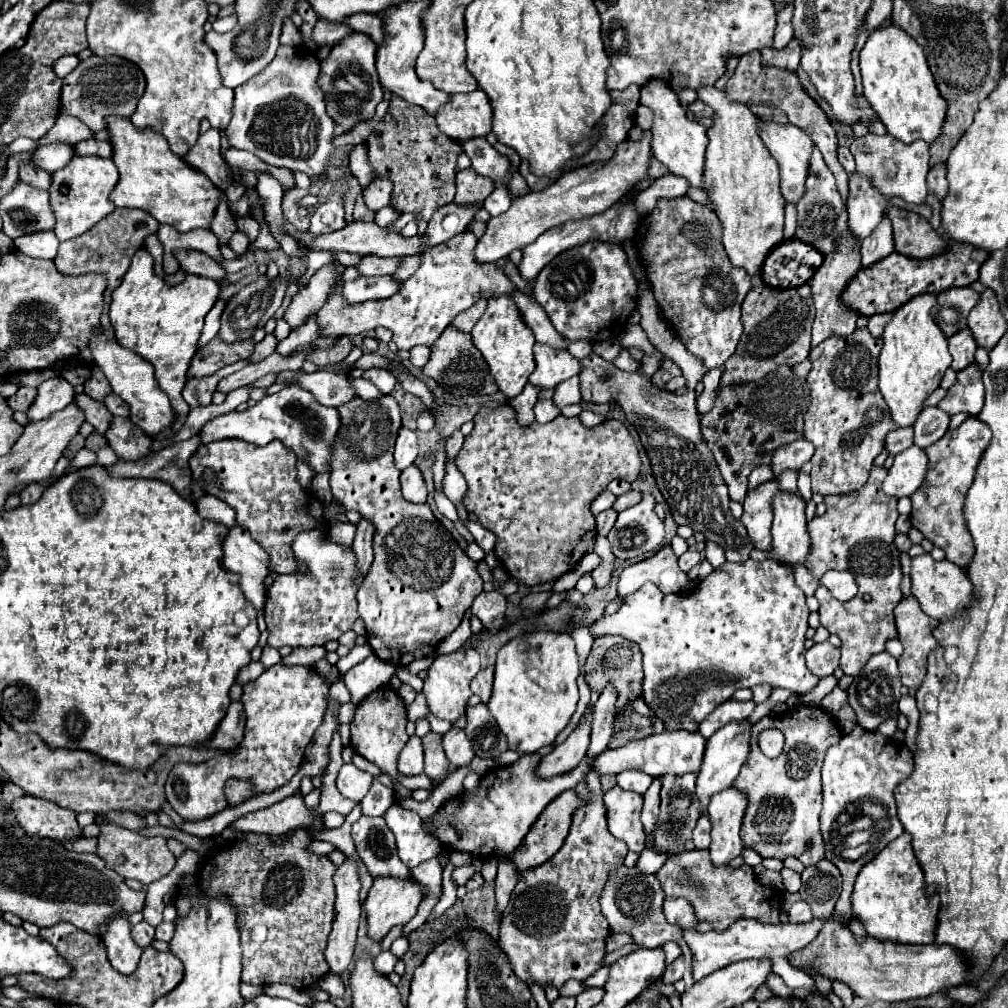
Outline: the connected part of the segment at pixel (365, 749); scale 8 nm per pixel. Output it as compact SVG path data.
M358 709L360 717L354 717L350 723L350 745L356 753L360 753L364 759L372 761L382 773L386 773L392 783L394 783L394 791L400 797L412 797L412 791L402 787L398 783L398 751L406 745L408 741L408 733L406 733L406 709Z

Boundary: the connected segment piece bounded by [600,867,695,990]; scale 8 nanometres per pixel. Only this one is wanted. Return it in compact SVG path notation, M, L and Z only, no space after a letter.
M620 867L618 873L610 875L610 881L602 893L600 905L602 905L604 917L610 923L610 929L616 933L630 935L632 941L640 947L654 949L654 947L660 947L662 943L676 941L683 951L686 965L683 981L687 990L695 983L692 977L692 954L688 945L684 943L684 937L682 937L684 931L680 931L676 925L670 925L666 921L662 911L662 901L664 901L662 889L658 889L658 881L654 881L654 875L640 875L634 867L630 869Z

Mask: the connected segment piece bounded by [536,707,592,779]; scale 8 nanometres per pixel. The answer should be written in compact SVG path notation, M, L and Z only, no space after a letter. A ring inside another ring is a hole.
M586 709L586 721L574 729L570 733L570 737L556 745L554 751L550 751L548 755L544 755L536 767L536 775L538 779L552 779L558 775L564 775L572 769L576 769L580 765L580 761L586 755L588 743L590 743L590 717L592 717L592 709Z

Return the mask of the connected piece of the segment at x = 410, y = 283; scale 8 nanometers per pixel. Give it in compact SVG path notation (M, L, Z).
M464 231L436 245L434 249L426 249L418 273L404 281L402 289L394 297L382 301L364 301L356 305L348 303L342 297L342 275L338 275L332 285L332 293L328 295L328 301L318 311L318 325L322 329L322 335L362 335L370 329L386 327L394 333L394 343L398 349L412 349L414 345L430 347L448 327L454 315L468 309L480 297L488 299L502 293L514 295L514 285L500 269L496 269L494 263L478 265L474 261L474 245L474 233Z

